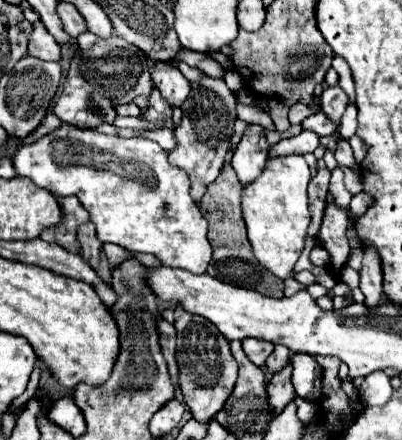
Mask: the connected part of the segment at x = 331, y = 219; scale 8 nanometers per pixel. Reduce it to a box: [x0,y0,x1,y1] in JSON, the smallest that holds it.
[319,203,351,273]

